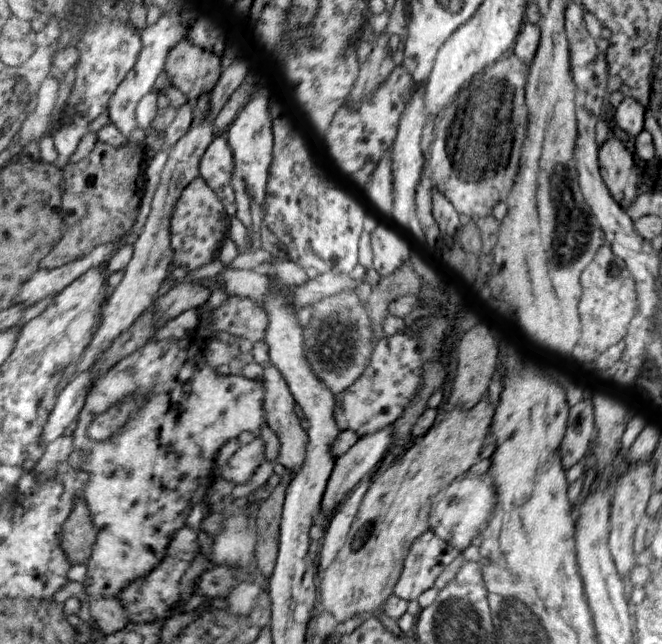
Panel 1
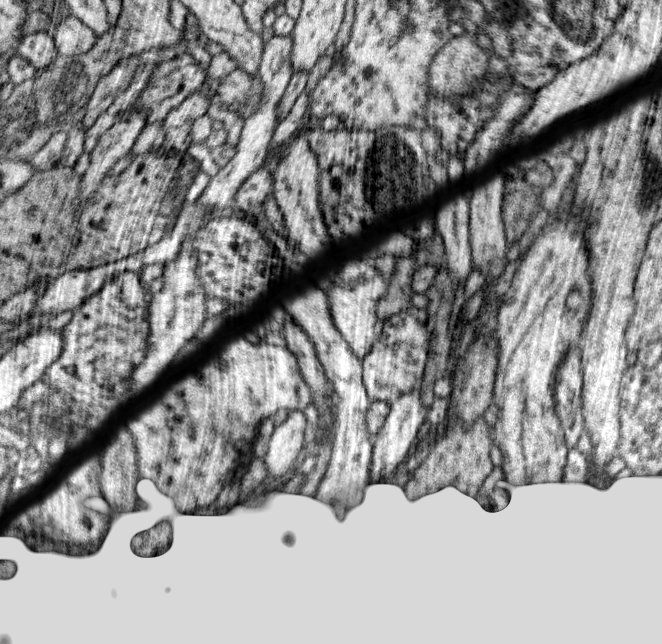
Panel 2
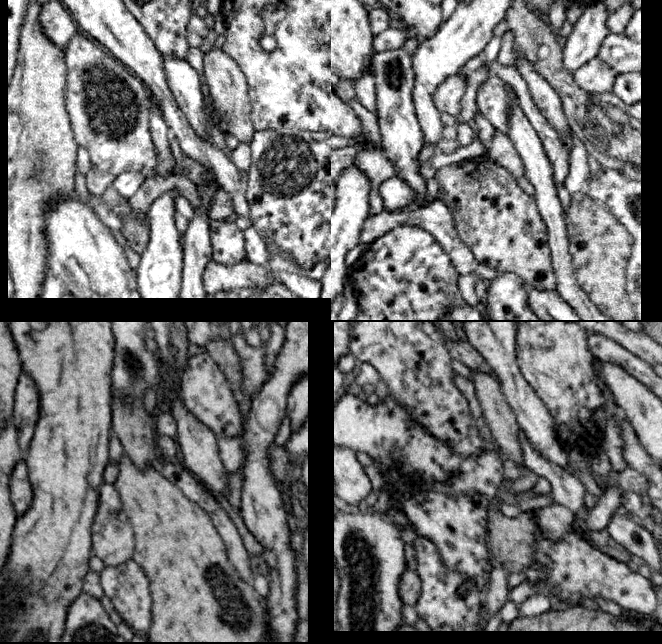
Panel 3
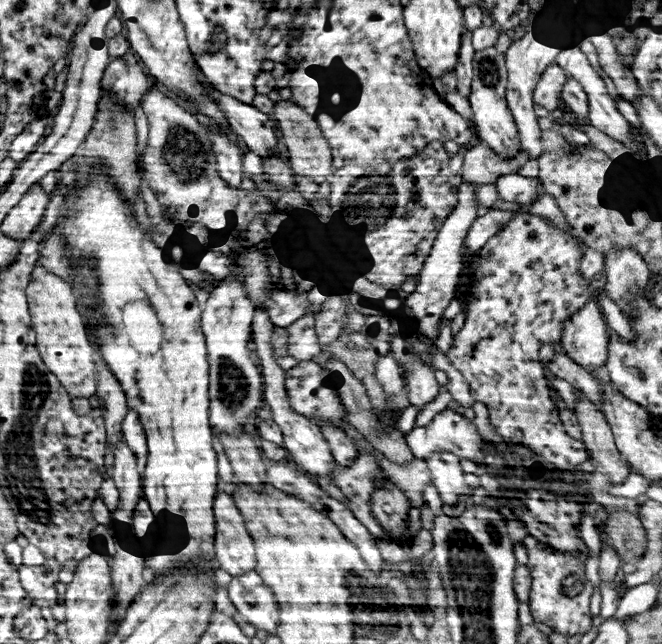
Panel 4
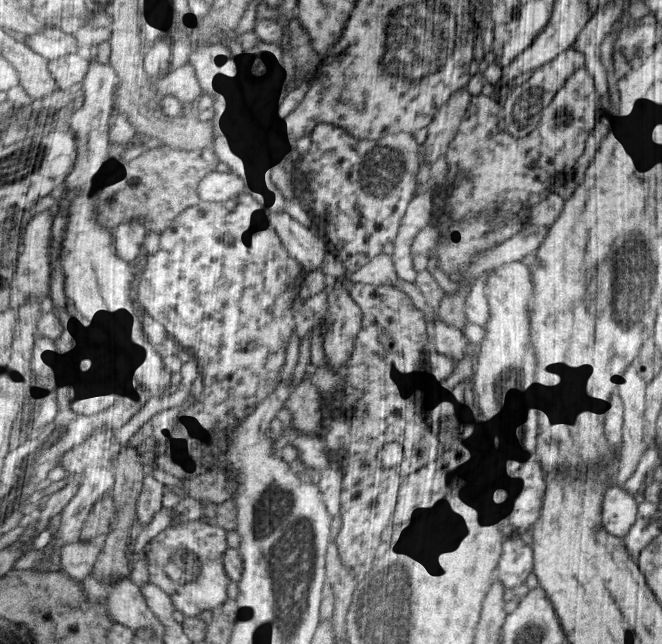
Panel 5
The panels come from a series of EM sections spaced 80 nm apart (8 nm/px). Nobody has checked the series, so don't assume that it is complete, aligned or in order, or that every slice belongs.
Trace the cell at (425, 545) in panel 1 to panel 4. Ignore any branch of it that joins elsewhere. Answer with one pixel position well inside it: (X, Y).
(248, 594)

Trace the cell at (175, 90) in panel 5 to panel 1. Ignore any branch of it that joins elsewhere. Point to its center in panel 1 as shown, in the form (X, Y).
(198, 73)

